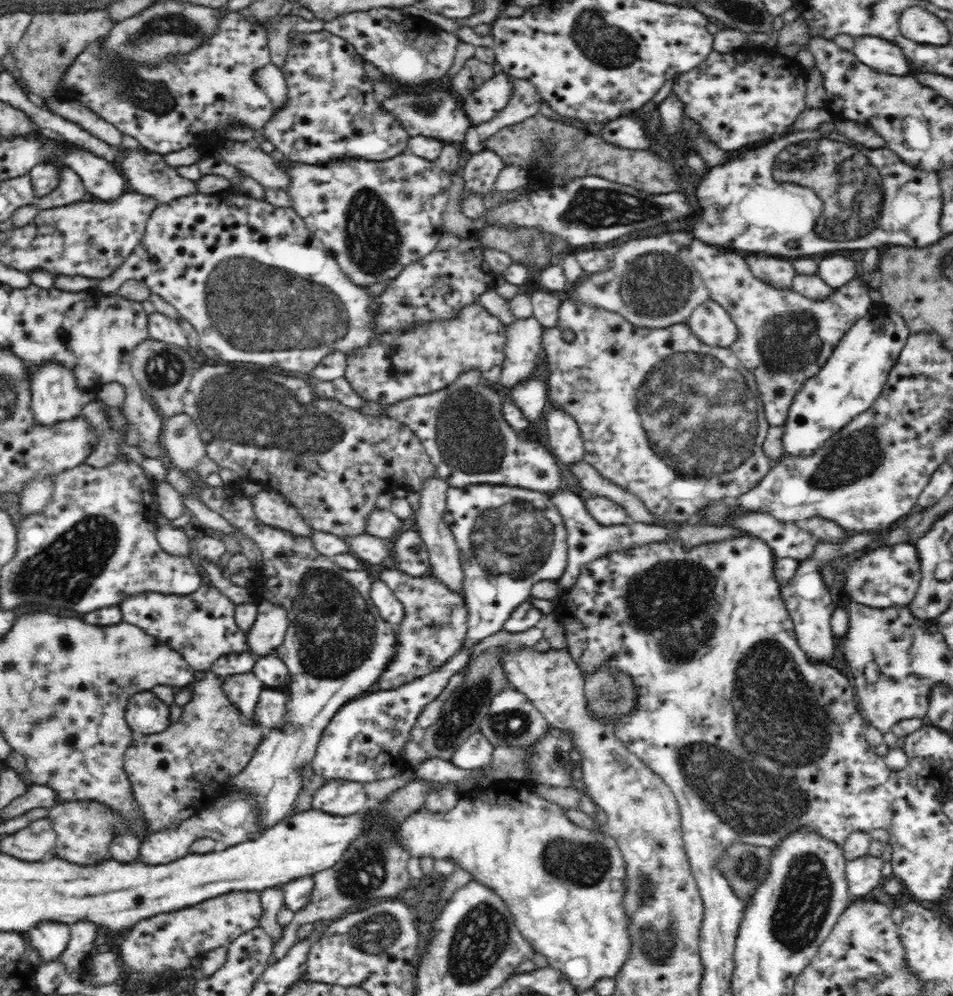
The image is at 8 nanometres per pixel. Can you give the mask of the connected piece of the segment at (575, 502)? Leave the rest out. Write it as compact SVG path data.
M560 490L554 495L550 495L550 499L554 501L558 511L560 511L560 515L564 517L564 526L567 532L567 567L564 575L557 581L559 593L551 600L556 605L557 611L560 610L561 603L567 597L568 592L574 587L574 584L577 584L584 566L592 562L592 560L597 560L616 550L632 549L633 547L640 547L646 544L664 543L664 540L673 538L674 535L672 527L666 528L666 526L658 526L656 523L646 524L630 520L623 525L604 526L588 513L582 498L578 498L572 492Z

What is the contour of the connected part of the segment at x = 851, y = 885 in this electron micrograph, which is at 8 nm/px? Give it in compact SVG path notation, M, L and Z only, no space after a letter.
M868 854L847 861L845 875L851 899L864 897L878 886L880 880L883 879L882 864L881 857L873 857Z

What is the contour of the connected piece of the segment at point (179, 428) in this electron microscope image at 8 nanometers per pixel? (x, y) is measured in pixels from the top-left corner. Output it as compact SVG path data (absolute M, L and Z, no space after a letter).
M185 412L163 419L158 441L165 450L166 463L185 473L196 473L198 463L206 455L195 421Z

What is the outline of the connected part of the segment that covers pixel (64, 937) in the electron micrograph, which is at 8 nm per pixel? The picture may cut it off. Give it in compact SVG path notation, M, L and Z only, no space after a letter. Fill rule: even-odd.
M40 920L28 931L28 936L42 963L47 963L64 952L70 940L70 927L60 920Z

